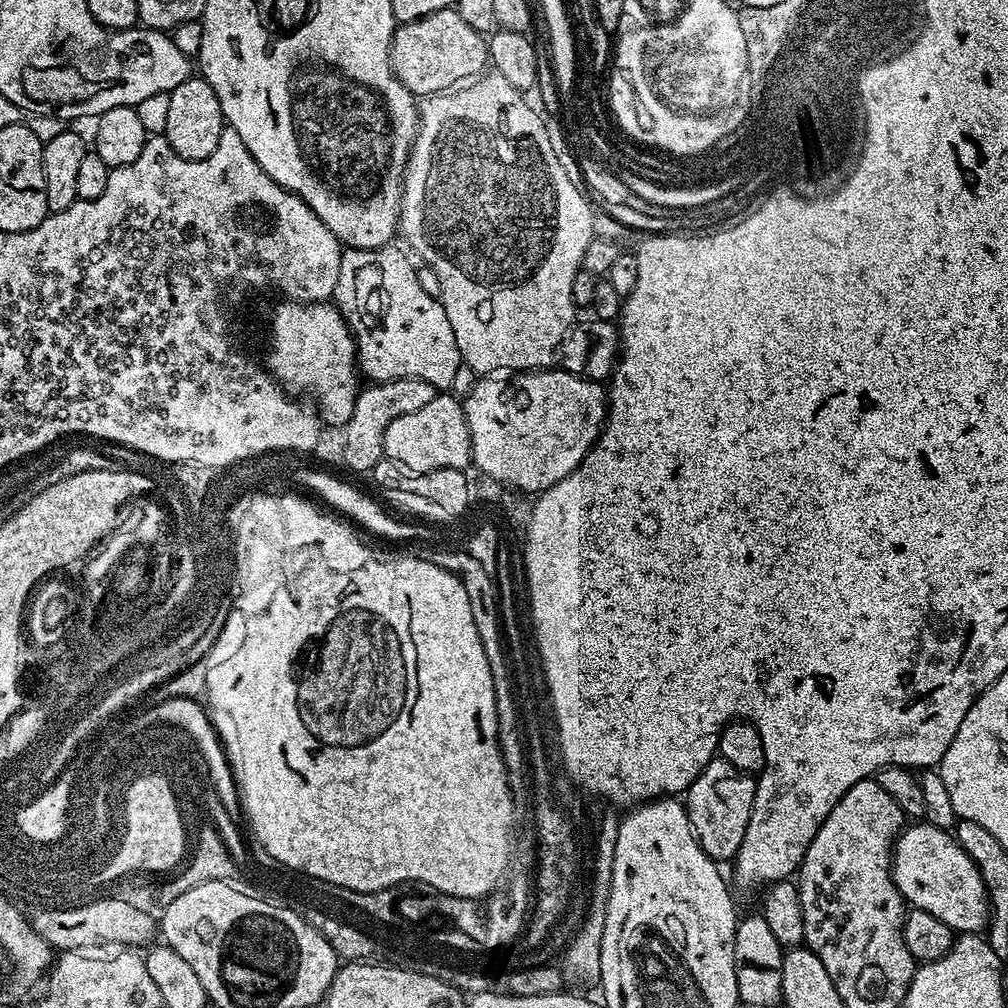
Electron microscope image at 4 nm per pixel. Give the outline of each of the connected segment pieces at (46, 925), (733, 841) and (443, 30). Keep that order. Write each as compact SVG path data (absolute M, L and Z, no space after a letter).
M105 898L72 909L40 908L36 914L30 920L32 929L56 950L88 950L95 940L120 944L116 946L124 948L138 948L140 944L147 945L150 936L156 932L155 917L152 918L146 911L126 900Z
M713 758L703 770L700 776L688 787L686 793L686 807L688 817L692 823L692 830L700 841L705 853L717 862L731 861L744 848L746 834L753 827L752 807L756 804L756 780L755 775L743 772L738 766L734 766L726 758Z
M455 7L443 8L417 20L400 24L396 33L392 35L388 58L392 73L398 78L398 82L402 82L402 86L406 86L406 90L410 90L417 98L435 96L438 92L446 92L457 87L461 82L471 81L479 77L490 64L485 37L470 26Z

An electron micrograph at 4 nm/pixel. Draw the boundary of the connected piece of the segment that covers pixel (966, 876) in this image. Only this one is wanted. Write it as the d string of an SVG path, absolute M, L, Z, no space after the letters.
M927 822L909 823L896 837L892 880L912 908L921 908L946 922L953 933L980 934L990 923L990 901L980 867L964 852L951 831Z

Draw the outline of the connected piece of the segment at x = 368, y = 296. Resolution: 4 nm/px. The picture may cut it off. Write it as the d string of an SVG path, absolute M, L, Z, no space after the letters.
M385 246L382 248L349 248L345 247L340 254L340 265L338 266L338 284L334 286L331 299L334 301L336 309L340 311L340 316L348 324L348 329L356 341L356 359L361 373L364 372L372 382L381 380L397 380L398 378L422 378L422 382L430 382L438 390L448 390L456 380L456 375L462 369L460 352L456 349L454 342L454 329L450 327L450 318L446 318L444 305L440 303L435 295L432 296L424 289L424 284L420 281L420 276L416 273L414 265L408 261L409 253L407 251L399 252L396 246Z

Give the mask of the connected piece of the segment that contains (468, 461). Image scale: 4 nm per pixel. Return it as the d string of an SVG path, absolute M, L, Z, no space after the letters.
M437 394L426 406L411 414L402 414L402 418L394 418L384 431L384 456L412 474L447 468L467 469L472 464L472 447L464 405L448 395L452 394Z

